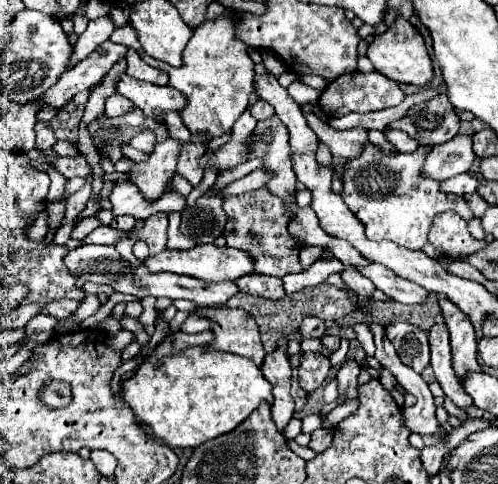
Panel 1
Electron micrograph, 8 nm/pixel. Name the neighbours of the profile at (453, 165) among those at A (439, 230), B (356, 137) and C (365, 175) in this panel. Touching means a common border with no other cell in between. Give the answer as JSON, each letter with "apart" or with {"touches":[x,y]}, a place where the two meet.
{"A":"apart","B":"apart","C":{"touches":[423,165]}}

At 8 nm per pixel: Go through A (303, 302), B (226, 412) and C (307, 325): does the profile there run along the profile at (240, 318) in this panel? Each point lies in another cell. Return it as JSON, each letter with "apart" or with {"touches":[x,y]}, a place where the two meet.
{"A":{"touches":[255,322]},"B":{"touches":[234,353]},"C":"apart"}

